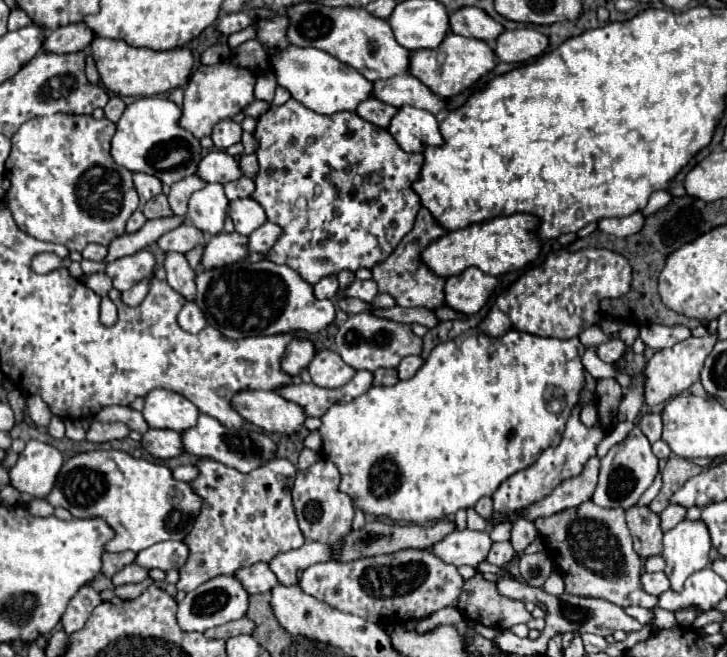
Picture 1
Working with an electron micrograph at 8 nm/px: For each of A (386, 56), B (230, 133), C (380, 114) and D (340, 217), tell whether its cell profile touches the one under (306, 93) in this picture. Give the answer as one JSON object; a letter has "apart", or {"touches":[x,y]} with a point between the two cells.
{"A":{"touches":[334,57]},"B":"apart","C":{"touches":[362,101]},"D":{"touches":[316,111]}}

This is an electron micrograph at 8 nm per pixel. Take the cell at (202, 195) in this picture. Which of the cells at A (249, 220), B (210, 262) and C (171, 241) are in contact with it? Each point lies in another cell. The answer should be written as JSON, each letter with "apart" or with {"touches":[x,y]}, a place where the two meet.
{"A":{"touches":[226,208]},"B":{"touches":[215,234]},"C":{"touches":[196,227]}}

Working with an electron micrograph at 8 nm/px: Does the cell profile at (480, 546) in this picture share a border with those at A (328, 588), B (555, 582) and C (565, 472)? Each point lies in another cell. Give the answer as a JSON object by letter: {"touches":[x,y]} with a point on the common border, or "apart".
{"A":{"touches":[440,558]},"B":"apart","C":"apart"}

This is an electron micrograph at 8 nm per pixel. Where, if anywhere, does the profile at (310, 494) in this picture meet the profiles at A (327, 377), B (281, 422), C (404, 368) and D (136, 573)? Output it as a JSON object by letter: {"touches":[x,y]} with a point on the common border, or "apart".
{"A":"apart","B":"apart","C":"apart","D":"apart"}

